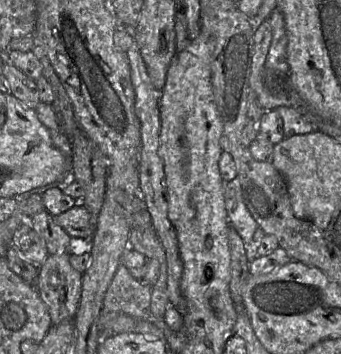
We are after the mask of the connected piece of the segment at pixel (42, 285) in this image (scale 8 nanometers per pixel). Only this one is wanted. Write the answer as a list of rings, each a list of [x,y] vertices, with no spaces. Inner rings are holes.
[[[49,254],[34,284],[48,308],[52,325],[74,319],[79,305],[83,274],[71,266],[70,254]]]

